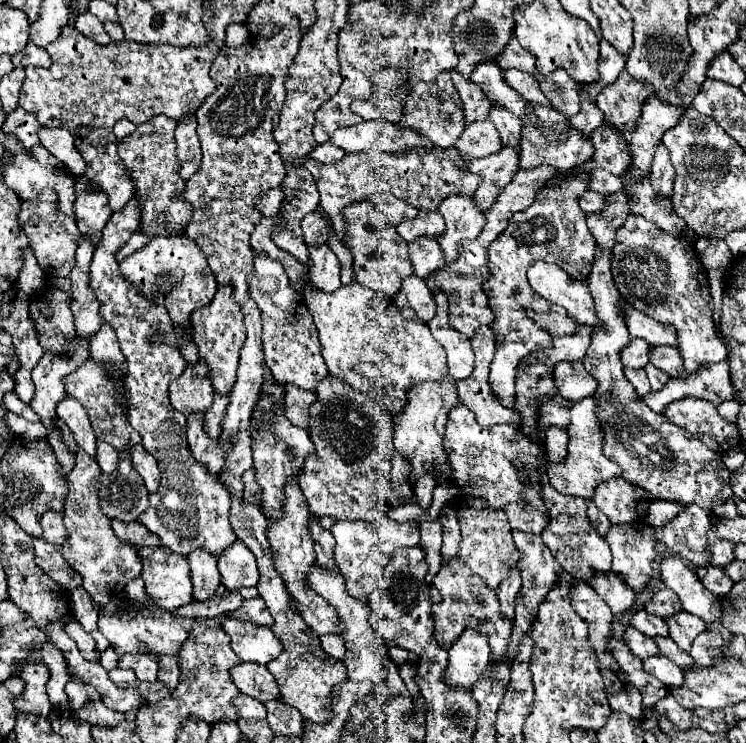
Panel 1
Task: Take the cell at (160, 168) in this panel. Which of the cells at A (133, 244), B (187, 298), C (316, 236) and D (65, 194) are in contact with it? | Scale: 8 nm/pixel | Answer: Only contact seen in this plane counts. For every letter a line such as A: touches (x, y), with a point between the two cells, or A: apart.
A: touches (145, 235)
B: touches (165, 235)
C: apart
D: apart

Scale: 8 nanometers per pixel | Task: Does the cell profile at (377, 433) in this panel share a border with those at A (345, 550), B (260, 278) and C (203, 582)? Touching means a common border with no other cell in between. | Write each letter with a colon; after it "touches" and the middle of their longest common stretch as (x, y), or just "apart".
A: touches (362, 520)
B: touches (320, 383)
C: apart

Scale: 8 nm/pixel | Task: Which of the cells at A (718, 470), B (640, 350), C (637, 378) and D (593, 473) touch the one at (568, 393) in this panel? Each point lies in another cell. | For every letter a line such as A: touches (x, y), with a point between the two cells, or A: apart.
A: touches (592, 377)
B: apart
C: apart
D: touches (581, 398)

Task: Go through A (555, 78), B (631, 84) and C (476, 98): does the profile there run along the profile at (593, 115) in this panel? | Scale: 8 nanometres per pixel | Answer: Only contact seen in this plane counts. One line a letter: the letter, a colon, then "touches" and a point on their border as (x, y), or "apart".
A: touches (580, 106)
B: touches (601, 112)
C: apart

